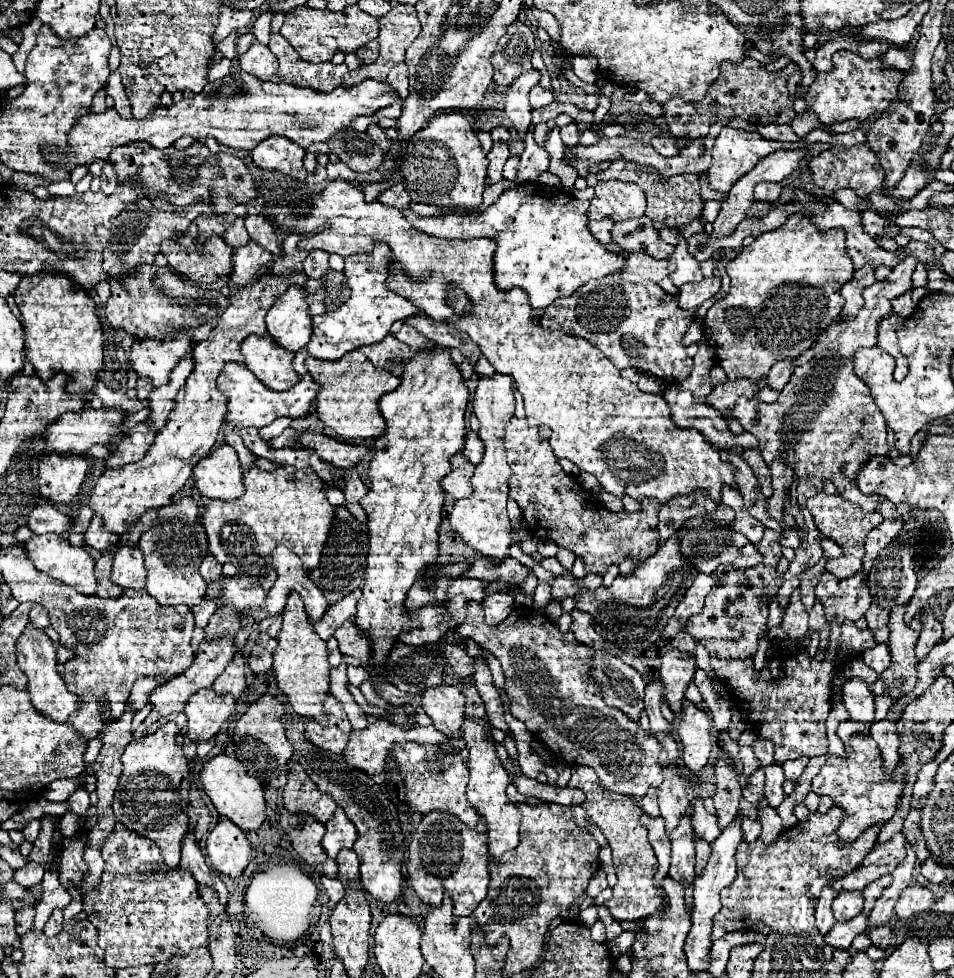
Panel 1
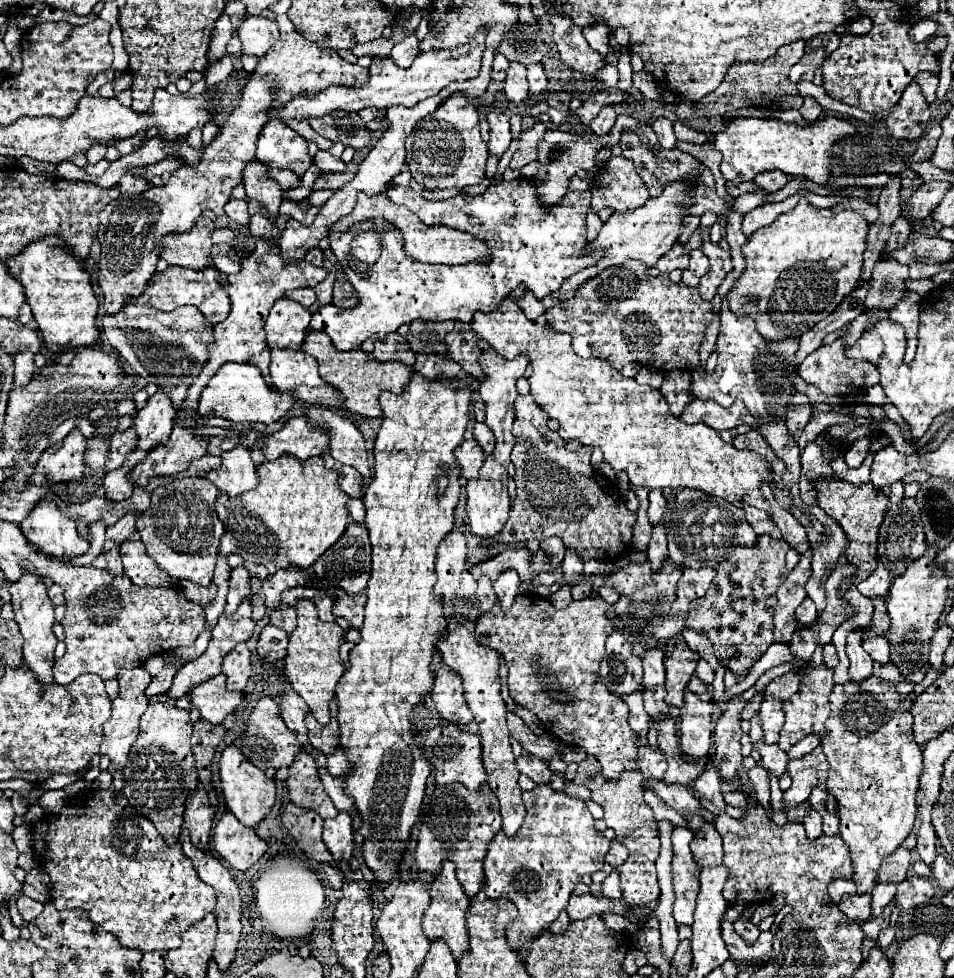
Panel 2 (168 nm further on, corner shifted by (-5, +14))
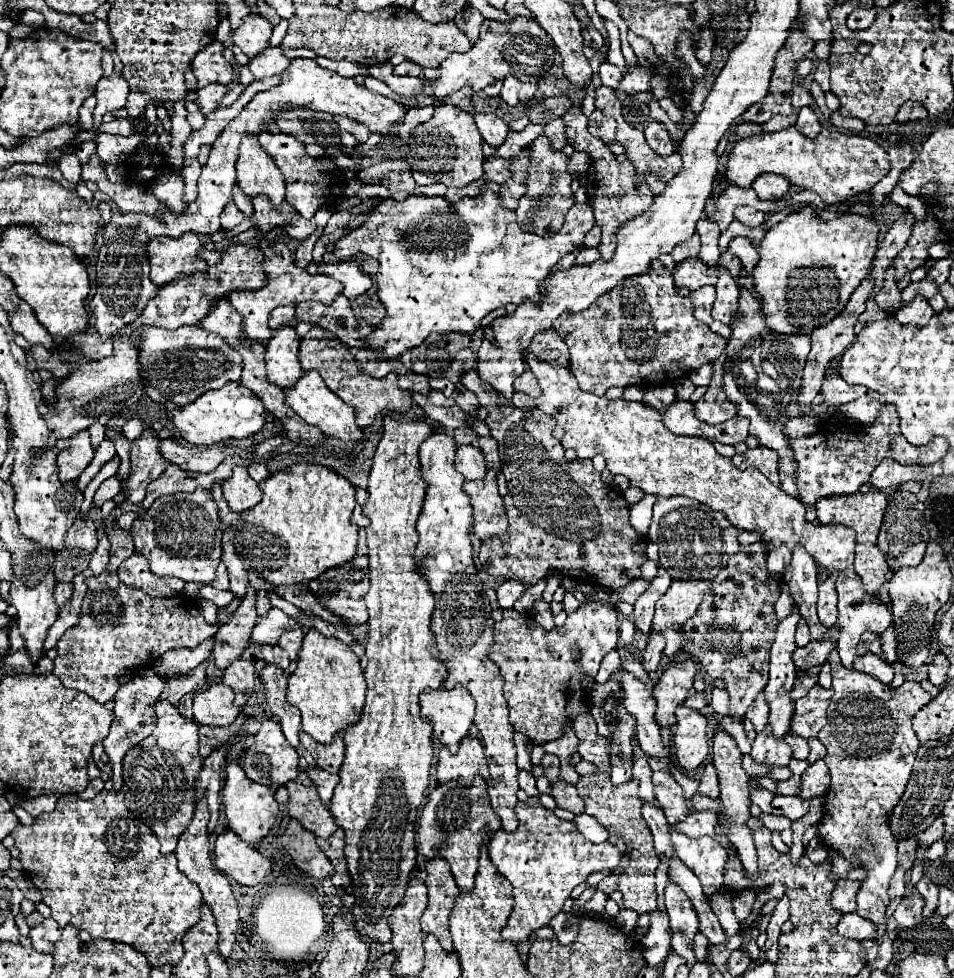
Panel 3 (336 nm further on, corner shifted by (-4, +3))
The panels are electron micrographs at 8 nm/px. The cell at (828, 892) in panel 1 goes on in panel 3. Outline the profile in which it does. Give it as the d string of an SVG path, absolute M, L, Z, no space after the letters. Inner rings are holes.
M850 879L838 881L830 897L830 905L834 905L834 909L838 909L840 913L852 913L856 909L858 887L860 887L860 881L850 881Z

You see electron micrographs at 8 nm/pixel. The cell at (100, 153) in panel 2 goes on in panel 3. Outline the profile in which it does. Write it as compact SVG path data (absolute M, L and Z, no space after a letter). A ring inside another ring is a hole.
M112 75L112 77L102 77L98 81L98 89L96 89L96 99L98 99L98 105L94 109L94 125L92 125L92 133L94 133L94 139L98 137L98 129L102 125L102 115L106 111L114 111L114 109L120 109L124 107L128 93L128 83L124 81L124 77L118 77L118 75Z

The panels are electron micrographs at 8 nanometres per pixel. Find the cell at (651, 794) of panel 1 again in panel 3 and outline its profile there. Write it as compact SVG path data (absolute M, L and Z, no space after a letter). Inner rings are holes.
M694 811L690 813L684 821L672 825L676 831L688 835L688 837L716 837L716 823L718 823L718 815L714 811Z

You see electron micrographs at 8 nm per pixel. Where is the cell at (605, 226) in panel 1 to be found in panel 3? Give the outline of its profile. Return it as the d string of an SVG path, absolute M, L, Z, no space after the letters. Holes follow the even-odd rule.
M582 247L576 255L576 263L594 263L600 259L598 247Z

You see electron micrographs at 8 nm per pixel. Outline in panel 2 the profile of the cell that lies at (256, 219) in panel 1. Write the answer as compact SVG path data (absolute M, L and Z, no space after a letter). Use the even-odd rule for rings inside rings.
M253 158L243 168L241 178L248 199L255 200L263 210L267 210L269 216L275 216L283 202L283 188L273 182L273 178L269 176L269 168Z

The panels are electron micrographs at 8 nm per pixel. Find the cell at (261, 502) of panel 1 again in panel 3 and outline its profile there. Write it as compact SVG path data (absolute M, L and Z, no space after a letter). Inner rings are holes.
M296 463L286 471L276 471L268 479L260 483L260 489L264 493L262 501L244 511L236 513L232 511L226 501L222 499L220 489L212 489L214 499L220 507L220 521L226 529L234 531L232 543L236 545L238 557L246 563L248 571L256 571L258 575L264 575L268 583L274 587L280 585L294 585L316 579L320 573L324 573L330 567L344 565L356 555L356 541L358 541L358 525L350 521L350 515L356 507L354 487L344 477L336 475L332 469L316 463Z

